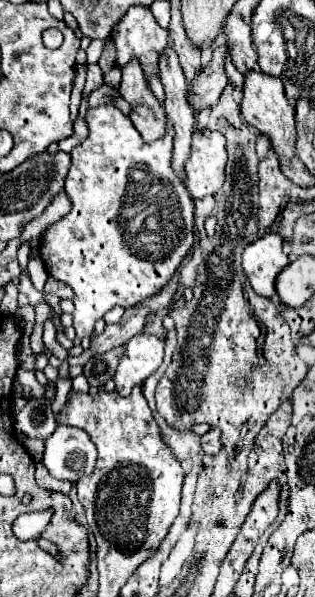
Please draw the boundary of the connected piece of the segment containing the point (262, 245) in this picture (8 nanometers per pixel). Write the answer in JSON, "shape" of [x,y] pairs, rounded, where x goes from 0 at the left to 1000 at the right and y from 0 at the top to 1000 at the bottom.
{"shape":[[[844,390],[768,424],[775,457],[787,461],[800,484],[832,497],[863,497],[876,491],[870,471],[914,441],[883,390]]]}

